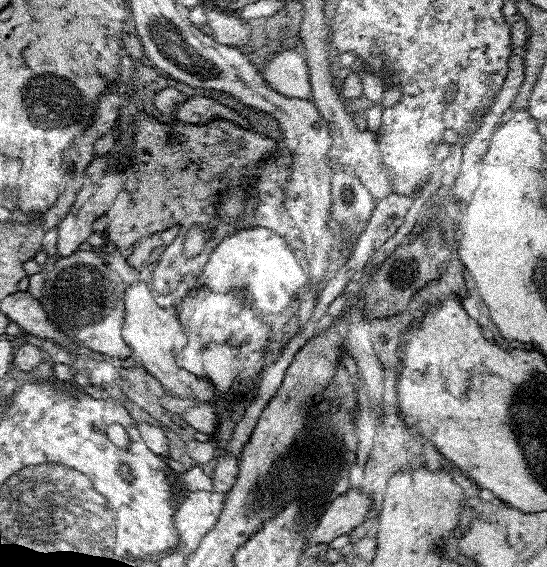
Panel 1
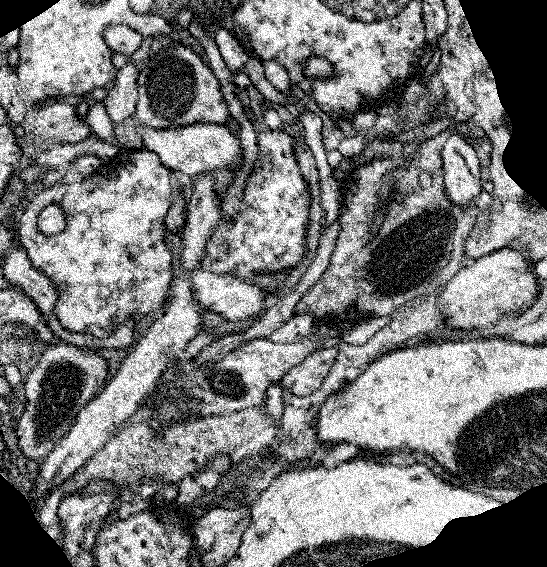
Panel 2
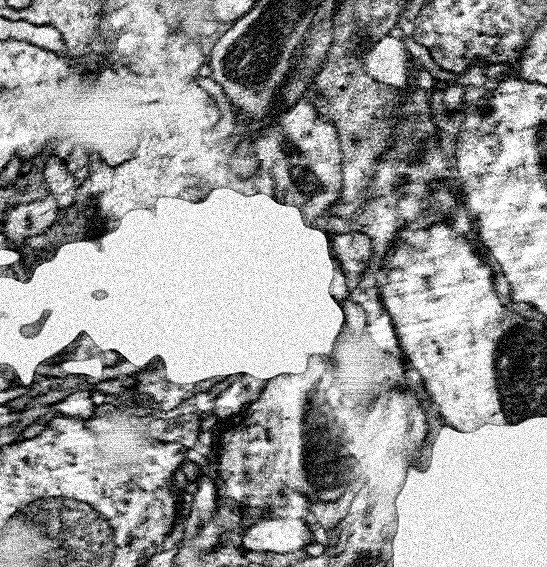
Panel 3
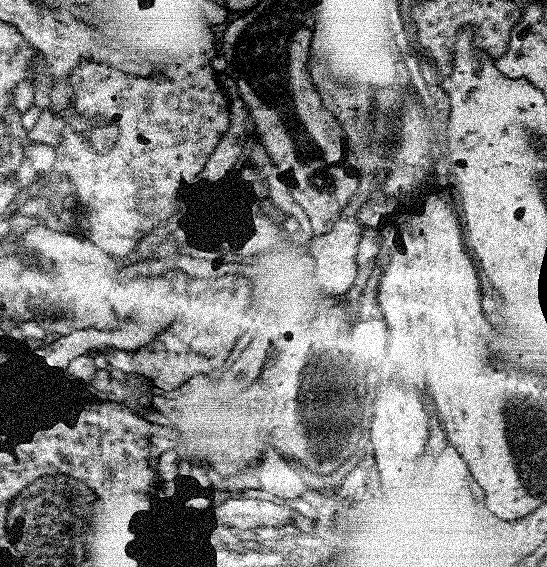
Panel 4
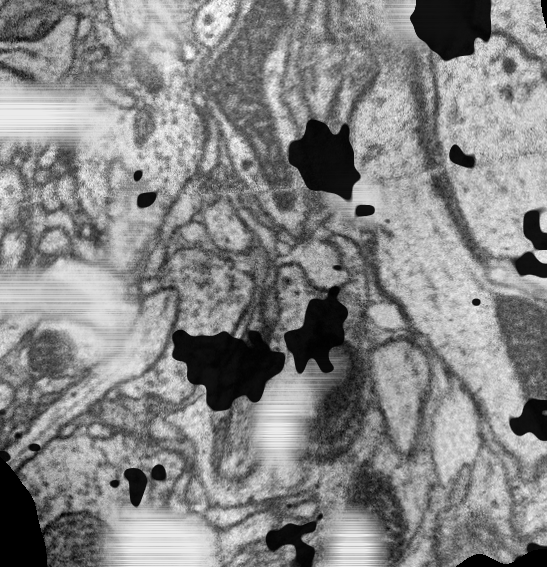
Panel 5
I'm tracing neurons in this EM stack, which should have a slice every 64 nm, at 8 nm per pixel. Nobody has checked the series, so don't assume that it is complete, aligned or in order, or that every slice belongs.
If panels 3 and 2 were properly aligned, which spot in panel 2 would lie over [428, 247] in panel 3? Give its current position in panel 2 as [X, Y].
[331, 425]

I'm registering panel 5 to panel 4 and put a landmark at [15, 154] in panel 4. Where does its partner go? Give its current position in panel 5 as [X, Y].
[35, 189]

